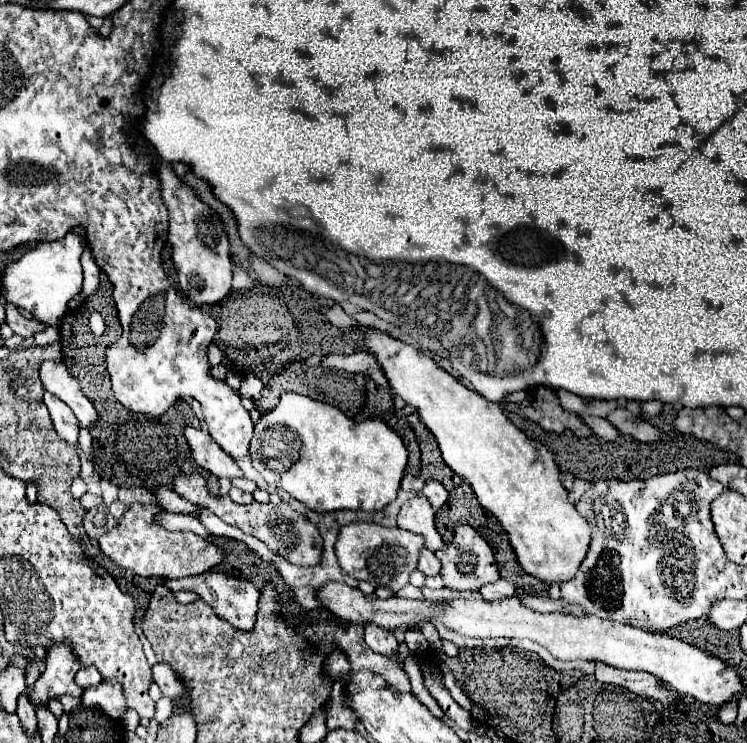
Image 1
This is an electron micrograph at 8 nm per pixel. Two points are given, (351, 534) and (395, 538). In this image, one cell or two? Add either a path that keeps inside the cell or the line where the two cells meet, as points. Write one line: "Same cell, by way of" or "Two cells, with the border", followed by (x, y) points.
Same cell, by way of (358, 528)

